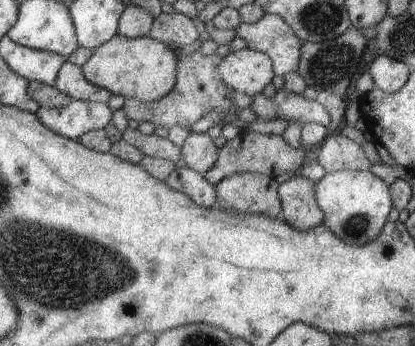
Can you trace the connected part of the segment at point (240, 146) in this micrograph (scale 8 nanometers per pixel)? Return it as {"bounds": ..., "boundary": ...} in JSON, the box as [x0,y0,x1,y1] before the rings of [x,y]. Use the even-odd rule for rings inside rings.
{"bounds":[203,130,305,183],"boundary":[[[249,130],[240,131],[233,139],[226,140],[217,149],[216,161],[209,167],[203,176],[211,183],[242,172],[254,172],[275,178],[279,173],[289,173],[292,176],[303,162],[305,150],[302,147],[293,149],[281,135],[260,134]]]}

